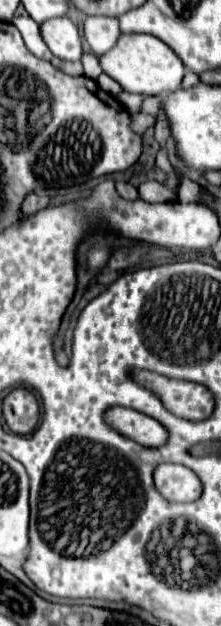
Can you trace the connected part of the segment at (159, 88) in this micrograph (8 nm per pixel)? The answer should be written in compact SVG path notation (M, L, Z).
M121 34L117 44L105 56L99 56L99 64L107 76L117 80L125 92L143 96L165 96L181 88L185 66L179 56L151 34Z

